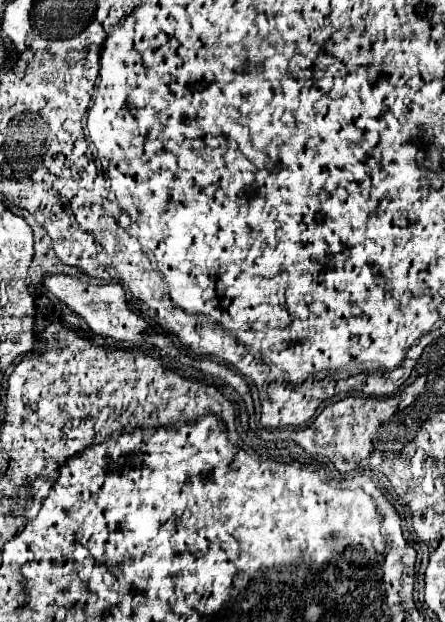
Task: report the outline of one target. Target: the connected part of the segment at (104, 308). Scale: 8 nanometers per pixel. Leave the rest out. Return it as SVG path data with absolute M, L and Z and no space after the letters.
M47 273L43 275L43 285L59 297L65 305L69 305L77 315L81 315L93 333L105 335L117 341L137 341L137 335L143 335L147 331L147 325L141 317L137 317L133 311L129 311L125 291L121 283L115 285L91 285L85 283L73 275L67 273Z

